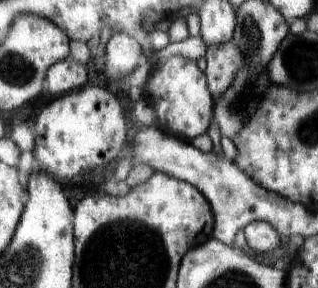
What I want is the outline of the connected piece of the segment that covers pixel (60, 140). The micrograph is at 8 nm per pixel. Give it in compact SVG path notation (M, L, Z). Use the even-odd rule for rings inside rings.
M98 85L82 86L62 94L40 113L34 123L36 163L34 169L46 170L58 182L64 182L90 169L102 169L113 159L121 158L126 145L126 123L118 98Z

